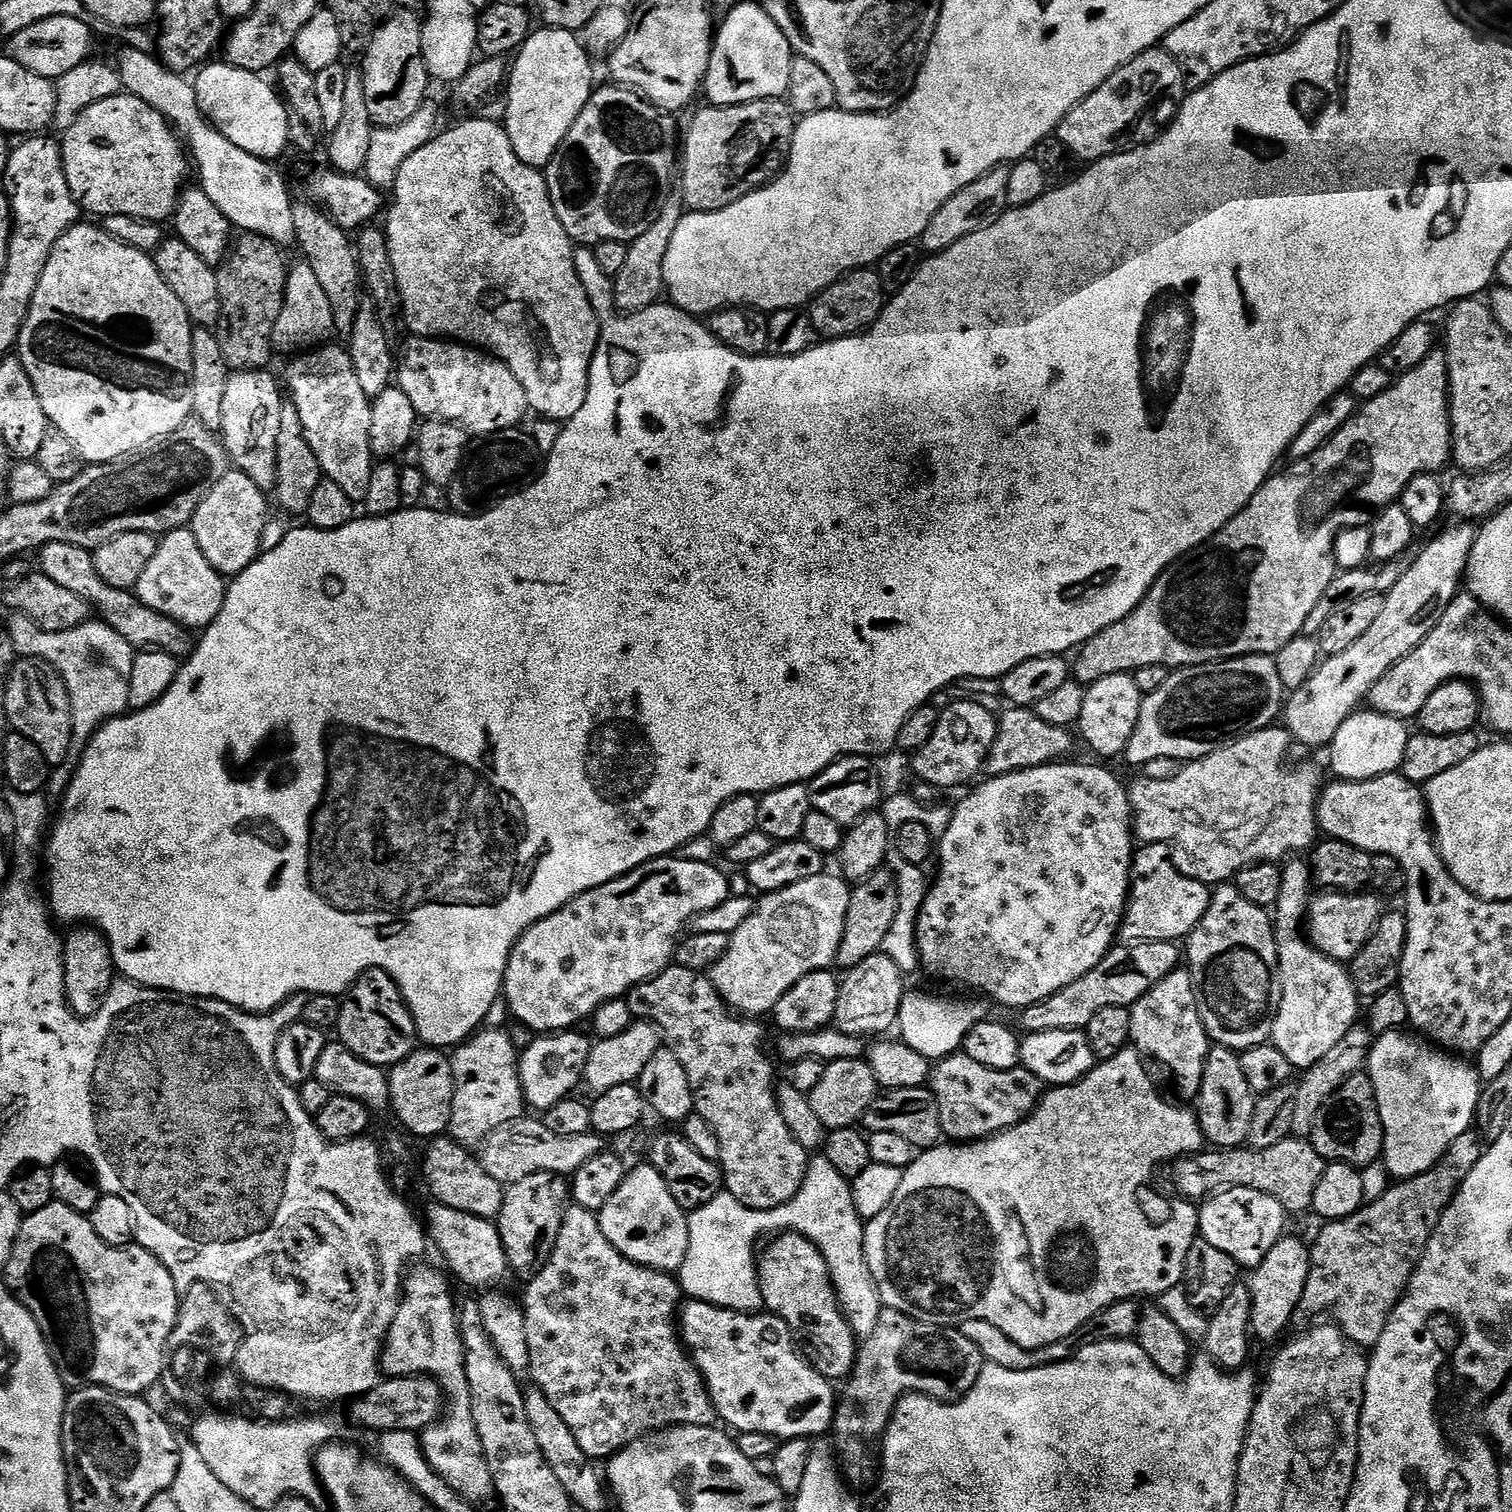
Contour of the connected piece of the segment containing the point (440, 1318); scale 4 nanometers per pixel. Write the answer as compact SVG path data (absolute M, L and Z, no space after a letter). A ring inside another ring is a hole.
M416 1268L407 1273L398 1314L394 1314L388 1334L382 1340L382 1368L389 1377L423 1374L440 1385L447 1404L439 1419L419 1437L421 1450L426 1462L447 1486L469 1504L479 1506L496 1496L496 1487L470 1410L470 1384L466 1382L458 1304L452 1301L449 1277L441 1272L436 1268Z

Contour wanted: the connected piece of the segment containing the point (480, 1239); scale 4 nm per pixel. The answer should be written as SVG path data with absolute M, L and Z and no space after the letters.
M435 1202L429 1205L426 1236L431 1243L432 1240L436 1243L441 1258L448 1263L447 1271L453 1277L456 1275L468 1288L488 1290L493 1286L503 1285L500 1283L509 1279L510 1269L495 1223L474 1214L462 1214L462 1210L454 1210L451 1206L442 1206Z

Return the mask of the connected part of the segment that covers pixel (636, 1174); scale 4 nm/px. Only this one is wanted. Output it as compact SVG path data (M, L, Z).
M641 1162L633 1172L631 1169L598 1215L602 1234L610 1238L623 1256L659 1272L679 1273L688 1249L688 1216L678 1202L670 1198L666 1182L662 1182L662 1176L652 1164Z

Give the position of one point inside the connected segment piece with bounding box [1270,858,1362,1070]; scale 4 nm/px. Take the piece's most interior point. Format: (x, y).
(1319, 1004)

